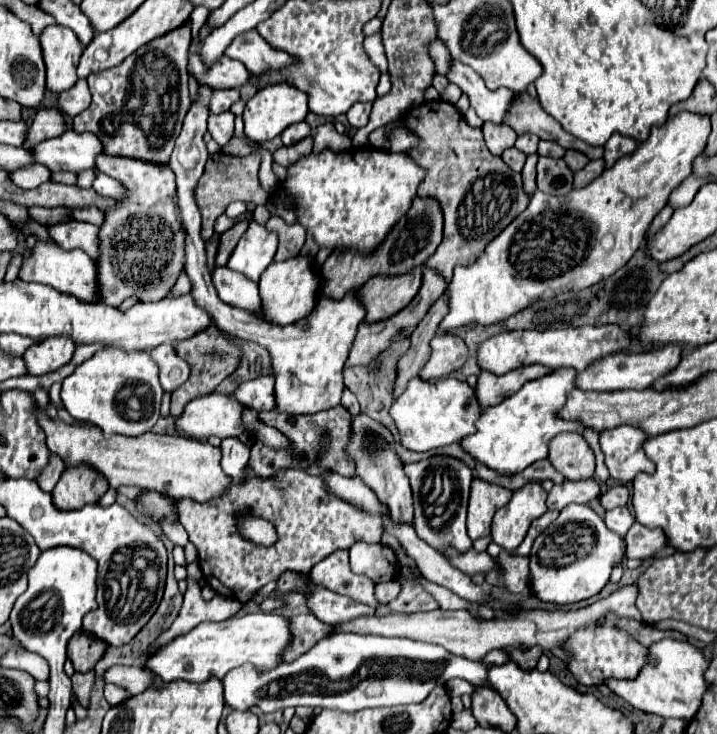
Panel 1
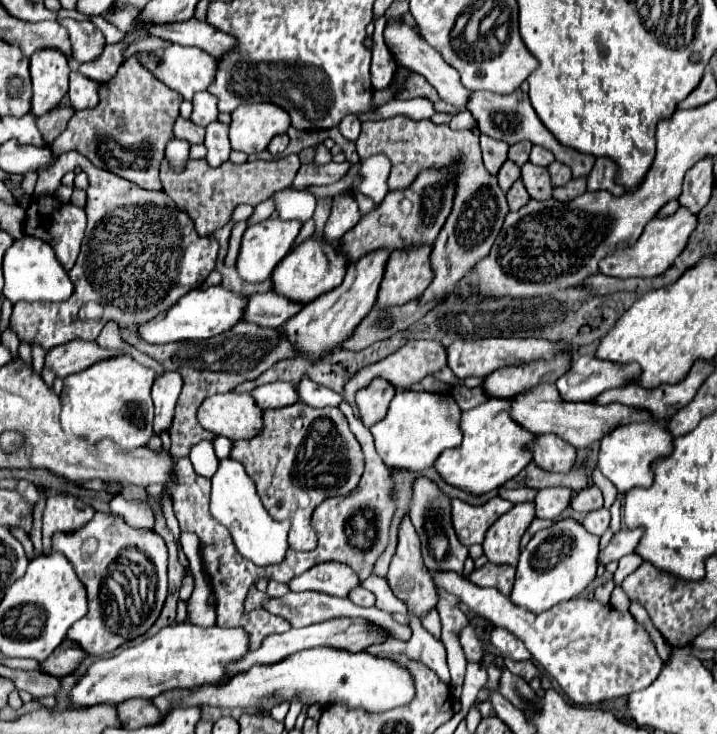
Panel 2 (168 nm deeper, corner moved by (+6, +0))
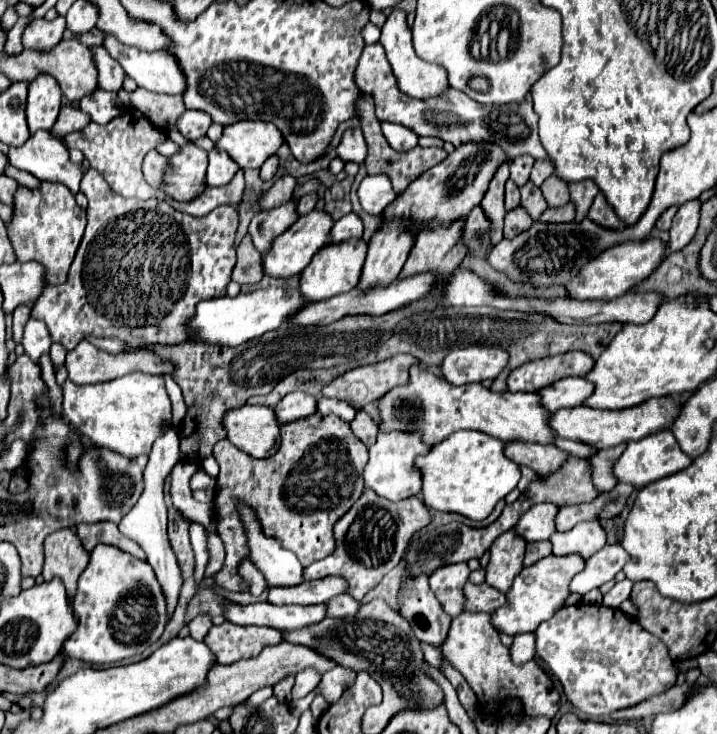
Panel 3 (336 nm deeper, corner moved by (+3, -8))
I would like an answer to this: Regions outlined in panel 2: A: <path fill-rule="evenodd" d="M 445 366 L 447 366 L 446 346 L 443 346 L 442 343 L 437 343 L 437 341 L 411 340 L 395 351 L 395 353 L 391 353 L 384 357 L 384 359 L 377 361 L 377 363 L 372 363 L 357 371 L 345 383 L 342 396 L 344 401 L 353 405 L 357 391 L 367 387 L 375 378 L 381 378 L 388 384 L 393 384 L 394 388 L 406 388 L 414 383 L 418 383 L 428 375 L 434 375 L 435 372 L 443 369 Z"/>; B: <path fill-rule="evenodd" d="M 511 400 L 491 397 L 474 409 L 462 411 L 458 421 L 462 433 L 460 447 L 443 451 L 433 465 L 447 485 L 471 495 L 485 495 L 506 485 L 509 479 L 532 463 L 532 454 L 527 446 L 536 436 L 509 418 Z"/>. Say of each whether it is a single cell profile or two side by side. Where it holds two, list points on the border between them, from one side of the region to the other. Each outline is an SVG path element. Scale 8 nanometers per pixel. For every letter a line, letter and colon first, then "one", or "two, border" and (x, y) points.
A: one
B: one

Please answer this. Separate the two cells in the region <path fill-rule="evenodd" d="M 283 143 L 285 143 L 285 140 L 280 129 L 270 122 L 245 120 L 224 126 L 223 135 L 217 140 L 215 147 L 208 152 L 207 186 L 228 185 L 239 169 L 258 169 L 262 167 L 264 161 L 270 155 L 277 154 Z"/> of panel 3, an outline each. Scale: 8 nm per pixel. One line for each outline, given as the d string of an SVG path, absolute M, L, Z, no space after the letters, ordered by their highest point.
M245 120L224 126L215 146L225 152L241 170L258 169L270 155L277 154L285 143L280 129L273 123Z
M215 146L208 152L206 184L210 187L228 185L239 169L232 158Z

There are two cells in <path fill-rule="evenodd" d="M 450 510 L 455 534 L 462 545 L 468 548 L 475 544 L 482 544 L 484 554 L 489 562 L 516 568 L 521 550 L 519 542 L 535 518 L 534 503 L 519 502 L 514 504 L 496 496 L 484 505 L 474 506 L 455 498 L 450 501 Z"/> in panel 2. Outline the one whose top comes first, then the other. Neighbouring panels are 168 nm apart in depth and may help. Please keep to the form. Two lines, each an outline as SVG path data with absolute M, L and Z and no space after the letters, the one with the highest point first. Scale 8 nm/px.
M499 496L481 506L469 505L459 498L452 499L451 522L457 539L467 548L482 544L489 527L513 507L514 503Z
M519 502L501 515L487 531L482 543L484 554L495 565L516 568L520 554L519 542L535 518L534 503Z

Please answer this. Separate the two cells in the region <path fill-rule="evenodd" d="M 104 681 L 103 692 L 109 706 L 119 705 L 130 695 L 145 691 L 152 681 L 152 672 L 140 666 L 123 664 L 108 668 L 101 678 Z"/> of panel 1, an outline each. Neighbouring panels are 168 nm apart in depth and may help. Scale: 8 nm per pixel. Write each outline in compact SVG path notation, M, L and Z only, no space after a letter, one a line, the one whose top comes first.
M117 664L104 672L101 681L114 683L118 687L123 687L130 695L137 695L139 692L145 691L145 688L151 683L152 672L146 668L141 669L138 665Z
M104 682L103 692L105 695L105 699L109 706L119 705L123 700L127 699L130 696L123 687L118 687L118 685L114 685L114 683Z

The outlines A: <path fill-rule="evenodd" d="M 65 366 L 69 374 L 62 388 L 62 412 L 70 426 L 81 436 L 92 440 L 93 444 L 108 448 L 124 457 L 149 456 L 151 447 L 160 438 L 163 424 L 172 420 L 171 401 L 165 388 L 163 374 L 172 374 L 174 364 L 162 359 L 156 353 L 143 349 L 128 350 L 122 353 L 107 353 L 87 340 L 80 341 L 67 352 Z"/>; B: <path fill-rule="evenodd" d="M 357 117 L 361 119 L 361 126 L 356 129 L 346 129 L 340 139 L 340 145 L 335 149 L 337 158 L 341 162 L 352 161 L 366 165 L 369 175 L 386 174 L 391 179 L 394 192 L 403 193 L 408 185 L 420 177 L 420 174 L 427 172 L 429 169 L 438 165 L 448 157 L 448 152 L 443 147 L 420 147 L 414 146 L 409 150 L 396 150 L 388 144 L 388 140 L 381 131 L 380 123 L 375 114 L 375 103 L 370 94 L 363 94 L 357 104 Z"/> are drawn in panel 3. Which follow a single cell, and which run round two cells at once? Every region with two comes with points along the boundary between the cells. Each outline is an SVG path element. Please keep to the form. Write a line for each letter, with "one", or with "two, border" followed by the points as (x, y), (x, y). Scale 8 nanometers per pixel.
A: two, border (161, 376), (135, 370), (101, 382), (77, 384), (68, 380)
B: two, border (361, 126), (360, 129), (366, 144), (366, 155), (363, 161)

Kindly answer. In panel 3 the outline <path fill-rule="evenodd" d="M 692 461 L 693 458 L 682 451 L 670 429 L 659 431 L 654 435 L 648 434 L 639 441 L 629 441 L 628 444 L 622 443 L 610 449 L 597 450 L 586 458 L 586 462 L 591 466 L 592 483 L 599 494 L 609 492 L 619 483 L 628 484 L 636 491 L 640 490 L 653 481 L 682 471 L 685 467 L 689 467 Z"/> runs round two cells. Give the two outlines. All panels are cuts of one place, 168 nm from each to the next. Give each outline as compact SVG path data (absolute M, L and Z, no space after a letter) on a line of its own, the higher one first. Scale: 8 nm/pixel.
M671 430L659 431L654 435L640 439L639 441L629 441L622 455L614 461L612 465L612 475L616 478L617 484L625 483L633 487L633 489L640 490L640 488L658 479L668 477L676 472L682 471L685 467L692 464L693 458L688 457L676 439Z
M622 443L610 449L597 450L590 457L586 458L586 462L591 466L591 480L594 488L599 494L609 492L617 484L616 478L612 475L612 465L626 448L626 444Z

